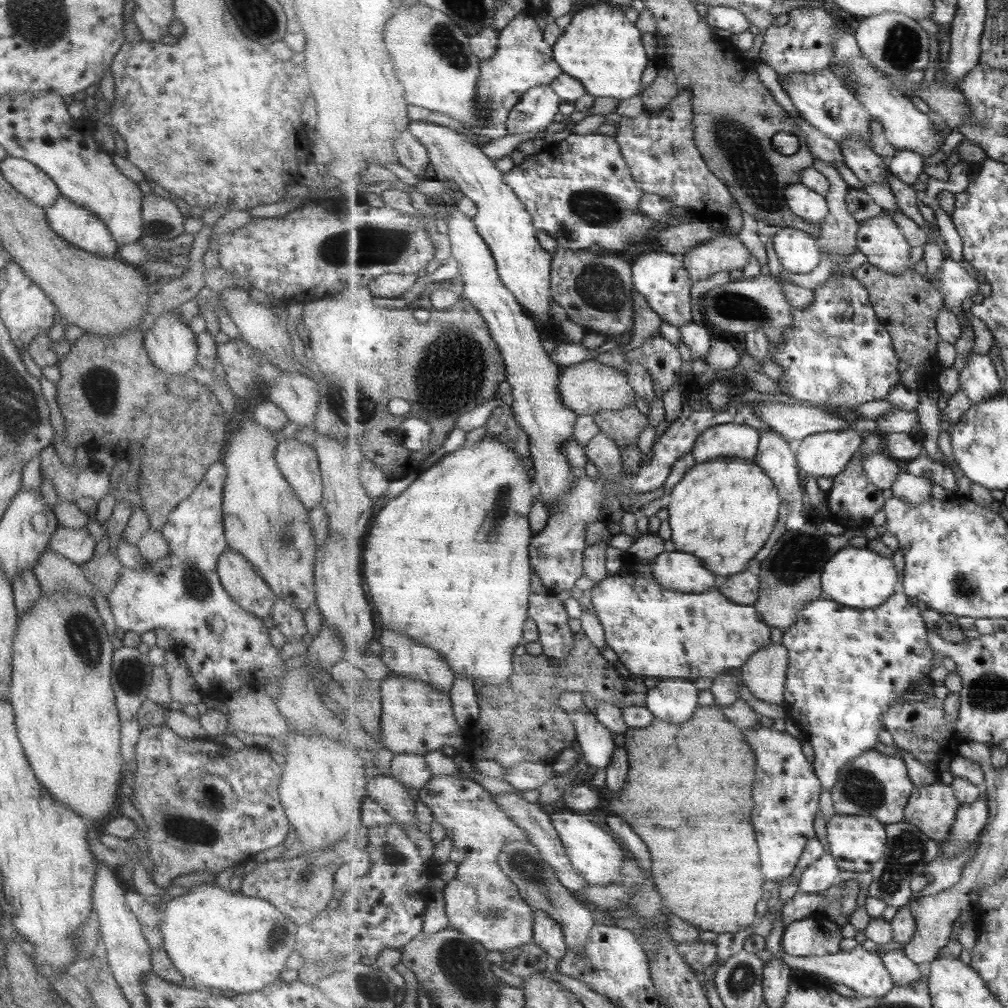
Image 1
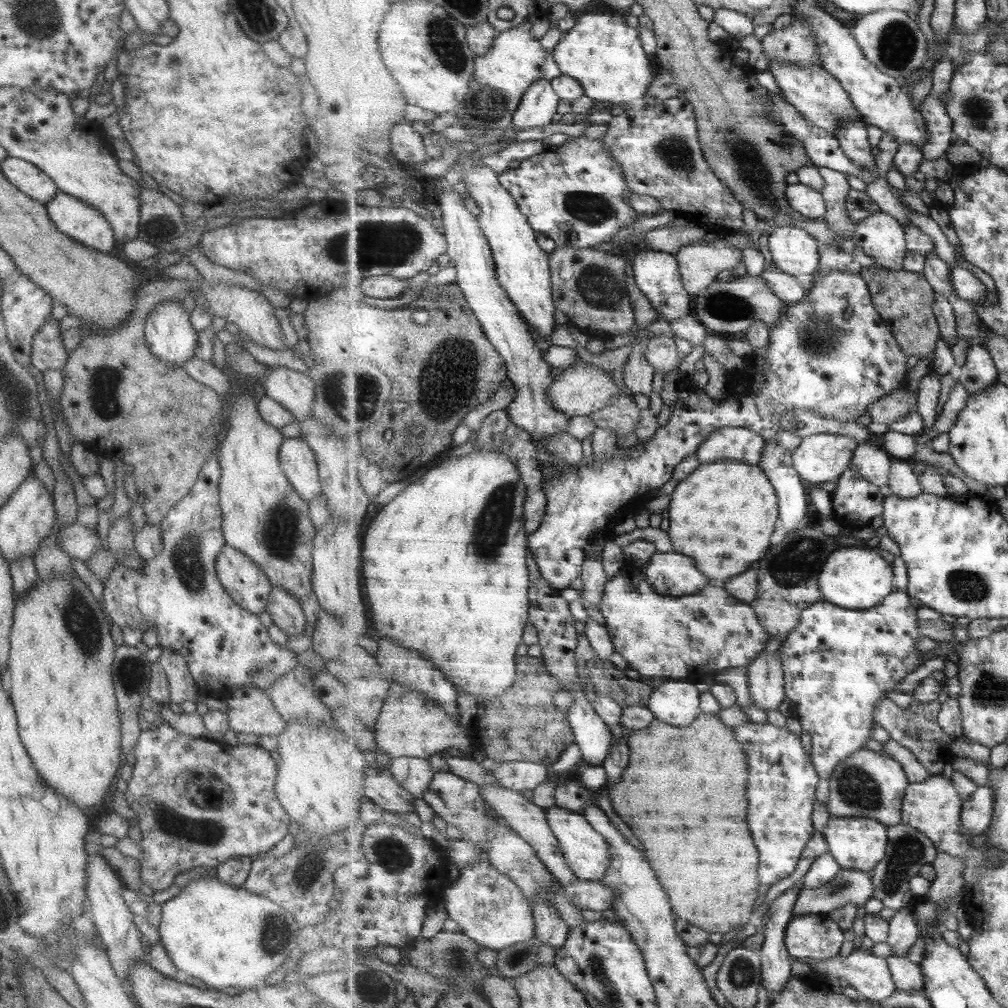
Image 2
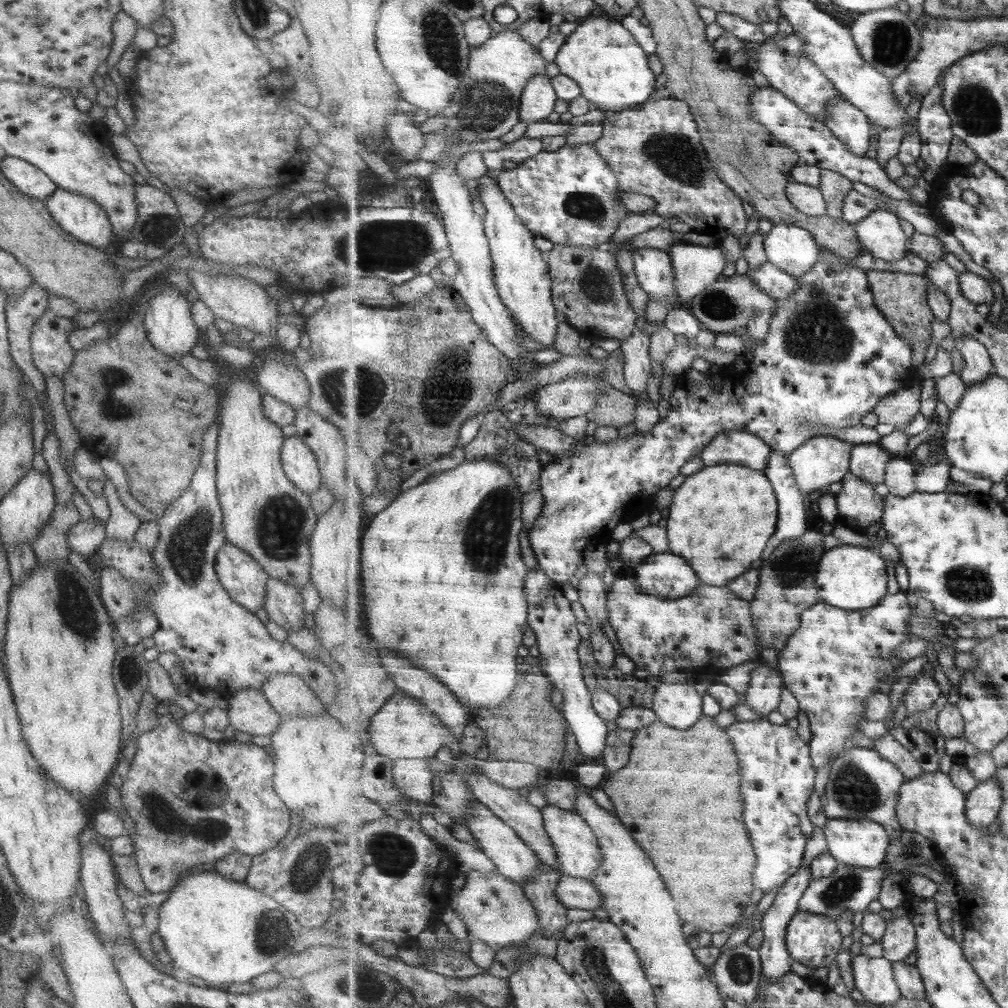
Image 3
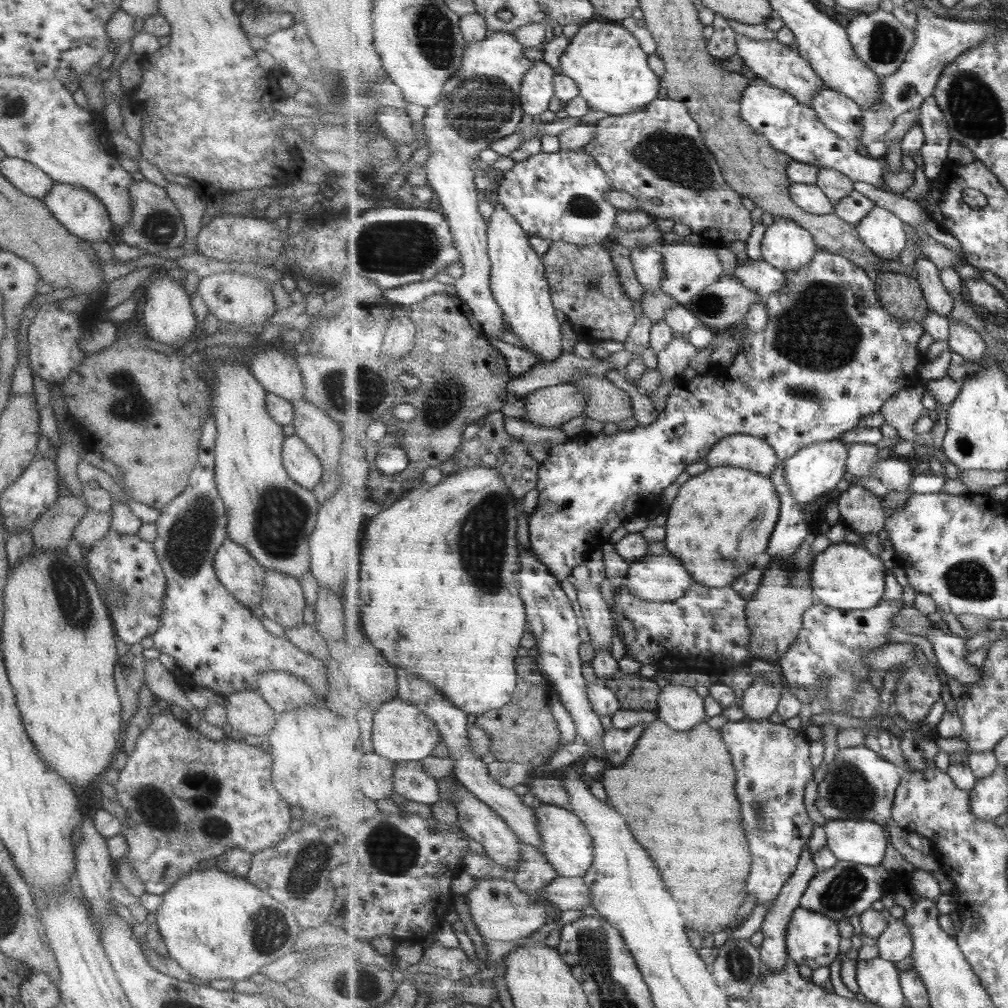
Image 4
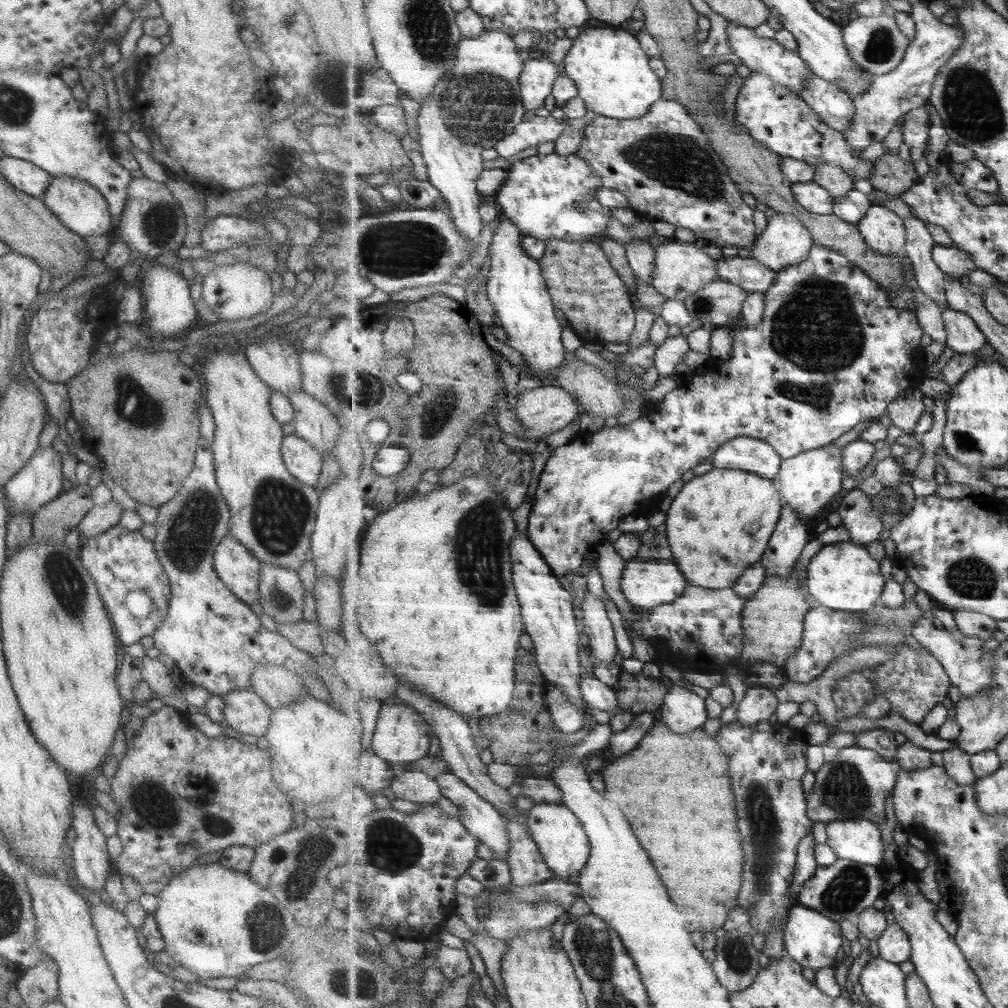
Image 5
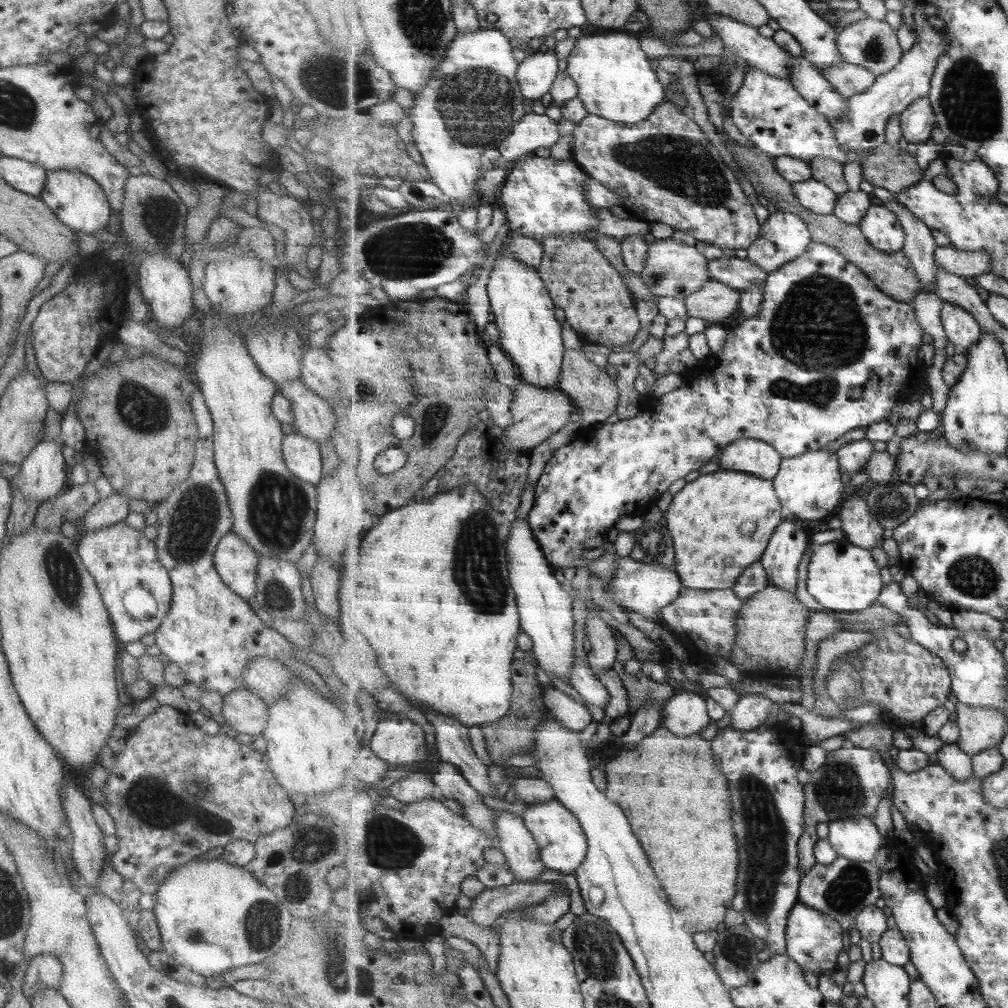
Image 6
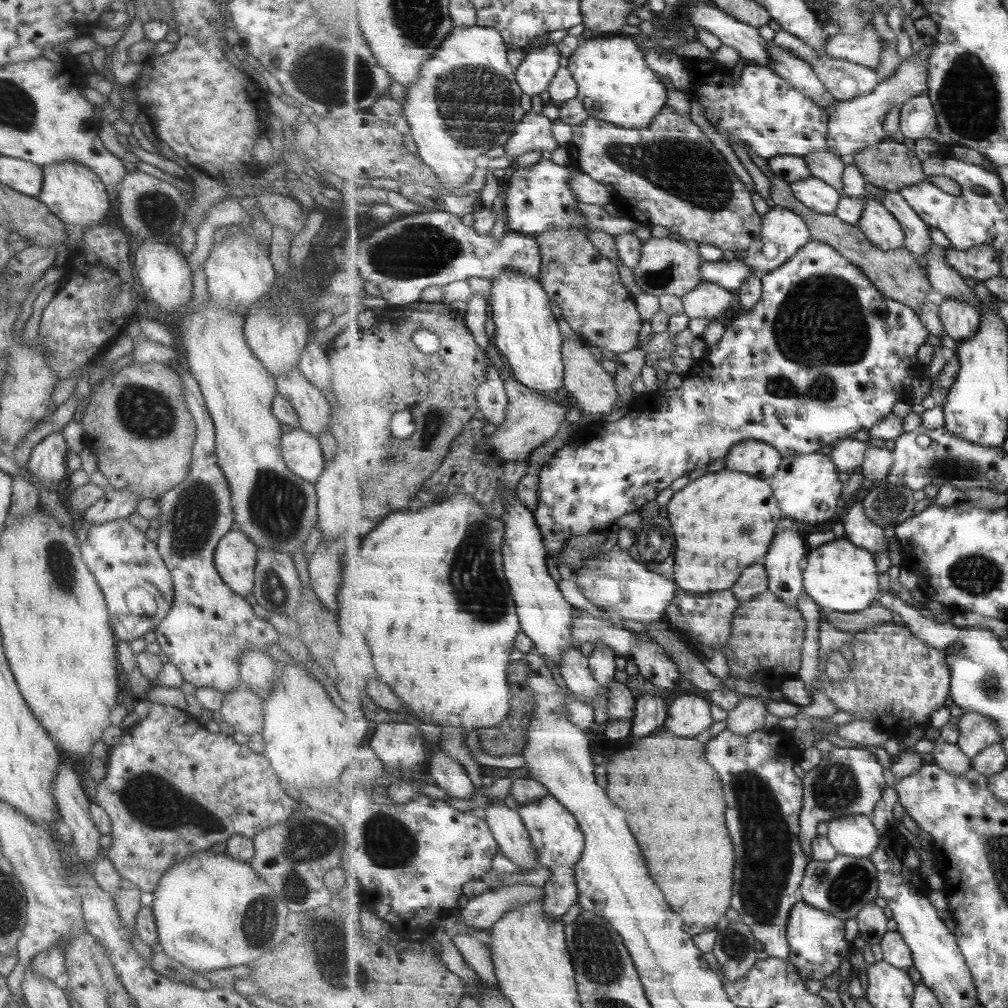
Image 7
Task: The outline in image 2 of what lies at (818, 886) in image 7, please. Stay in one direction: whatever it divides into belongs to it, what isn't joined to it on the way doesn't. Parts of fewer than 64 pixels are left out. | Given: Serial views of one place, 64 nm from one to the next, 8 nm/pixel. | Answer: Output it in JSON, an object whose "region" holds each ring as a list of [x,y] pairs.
{"region":[[[843,868],[836,878],[827,884],[822,884],[821,888],[801,889],[792,910],[792,919],[796,916],[805,916],[806,914],[829,915],[832,910],[841,908],[849,903],[855,903],[859,906],[864,905],[869,898],[873,897],[873,889],[874,884],[871,874],[862,870]]]}

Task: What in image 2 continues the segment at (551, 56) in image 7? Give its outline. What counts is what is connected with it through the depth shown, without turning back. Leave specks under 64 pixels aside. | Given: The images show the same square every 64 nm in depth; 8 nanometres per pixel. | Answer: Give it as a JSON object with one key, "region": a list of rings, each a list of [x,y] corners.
{"region":[[[551,81],[537,82],[524,95],[519,109],[515,112],[512,127],[522,131],[556,122],[559,100],[562,99],[556,94]]]}

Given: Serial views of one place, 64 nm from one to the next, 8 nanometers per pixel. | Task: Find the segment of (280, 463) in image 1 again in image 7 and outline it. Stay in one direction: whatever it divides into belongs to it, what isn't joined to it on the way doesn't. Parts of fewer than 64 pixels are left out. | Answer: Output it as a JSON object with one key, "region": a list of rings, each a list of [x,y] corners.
{"region":[[[292,428],[282,433],[280,451],[285,466],[295,476],[312,485],[317,482],[325,467],[317,437],[299,428]]]}

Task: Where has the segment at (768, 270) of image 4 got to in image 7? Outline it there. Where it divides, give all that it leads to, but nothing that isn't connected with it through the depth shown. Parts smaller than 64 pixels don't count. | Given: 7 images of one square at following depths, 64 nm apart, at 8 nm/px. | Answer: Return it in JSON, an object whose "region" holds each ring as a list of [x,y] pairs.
{"region":[[[739,259],[702,262],[702,275],[705,282],[720,284],[724,289],[737,292],[742,284],[754,274],[754,268]]]}

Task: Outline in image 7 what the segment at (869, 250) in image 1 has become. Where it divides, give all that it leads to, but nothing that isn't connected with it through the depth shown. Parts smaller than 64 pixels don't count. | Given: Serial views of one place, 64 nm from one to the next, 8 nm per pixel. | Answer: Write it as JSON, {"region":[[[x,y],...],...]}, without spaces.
{"region":[[[867,200],[858,225],[881,250],[902,249],[906,244],[906,231],[883,203]]]}

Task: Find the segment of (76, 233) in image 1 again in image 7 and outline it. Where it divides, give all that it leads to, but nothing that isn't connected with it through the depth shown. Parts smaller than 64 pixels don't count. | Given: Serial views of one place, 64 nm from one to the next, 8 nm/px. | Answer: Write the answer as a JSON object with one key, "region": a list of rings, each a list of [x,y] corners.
{"region":[[[57,162],[51,166],[40,168],[42,172],[40,192],[36,196],[61,222],[79,226],[82,229],[88,226],[101,224],[105,220],[109,201],[105,187],[91,169],[79,162]]]}

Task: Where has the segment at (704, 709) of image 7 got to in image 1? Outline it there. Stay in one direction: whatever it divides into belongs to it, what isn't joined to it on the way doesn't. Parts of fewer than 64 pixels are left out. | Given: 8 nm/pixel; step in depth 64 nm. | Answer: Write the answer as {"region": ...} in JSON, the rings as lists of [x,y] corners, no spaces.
{"region":[[[661,679],[650,688],[646,706],[657,719],[684,723],[700,706],[699,691],[688,679]]]}

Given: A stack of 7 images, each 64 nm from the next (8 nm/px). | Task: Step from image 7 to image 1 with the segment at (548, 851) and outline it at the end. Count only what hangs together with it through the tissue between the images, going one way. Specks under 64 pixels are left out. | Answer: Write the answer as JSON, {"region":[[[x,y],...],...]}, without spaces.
{"region":[[[567,809],[551,811],[552,821],[559,831],[562,843],[570,855],[574,867],[587,879],[590,886],[609,886],[622,877],[624,850],[618,840],[603,826],[591,822],[586,814]]]}

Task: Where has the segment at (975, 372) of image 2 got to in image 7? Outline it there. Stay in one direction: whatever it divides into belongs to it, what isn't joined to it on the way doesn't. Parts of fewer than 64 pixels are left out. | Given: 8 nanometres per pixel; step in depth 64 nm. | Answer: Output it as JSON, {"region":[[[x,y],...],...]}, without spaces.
{"region":[[[958,298],[945,299],[940,306],[939,316],[946,334],[958,344],[971,340],[978,333],[982,323],[981,313],[972,304]]]}

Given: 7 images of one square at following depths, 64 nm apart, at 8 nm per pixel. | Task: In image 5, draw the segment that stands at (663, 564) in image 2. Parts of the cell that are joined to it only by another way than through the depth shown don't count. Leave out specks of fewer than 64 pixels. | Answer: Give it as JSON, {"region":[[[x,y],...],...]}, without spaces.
{"region":[[[643,558],[627,561],[621,588],[630,604],[644,609],[654,609],[656,606],[669,604],[681,598],[690,583],[687,582],[687,578],[683,576],[683,572],[679,570],[675,562],[671,559],[647,560]]]}

